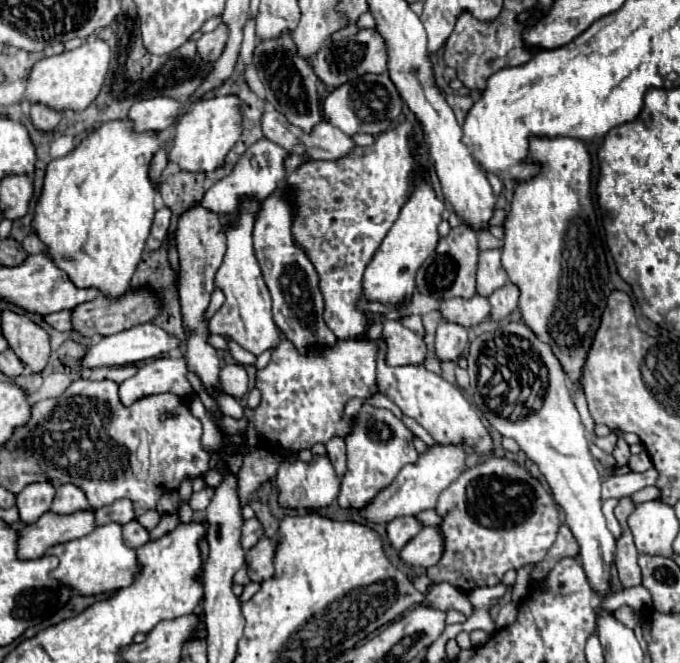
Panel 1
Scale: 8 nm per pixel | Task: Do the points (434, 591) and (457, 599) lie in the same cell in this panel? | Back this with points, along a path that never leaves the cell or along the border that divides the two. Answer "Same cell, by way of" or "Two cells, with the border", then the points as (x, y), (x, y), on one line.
Same cell, by way of (454, 593)

